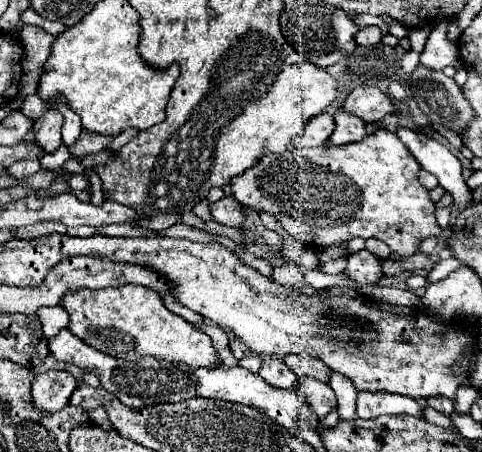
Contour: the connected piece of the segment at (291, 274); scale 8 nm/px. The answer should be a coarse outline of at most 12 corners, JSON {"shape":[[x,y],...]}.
{"shape":[[300,265],[278,267],[272,279],[284,287],[296,289],[304,283]]}

